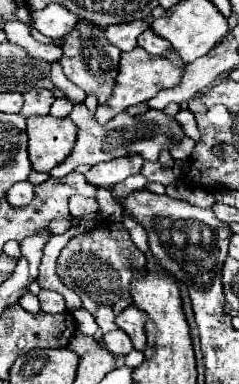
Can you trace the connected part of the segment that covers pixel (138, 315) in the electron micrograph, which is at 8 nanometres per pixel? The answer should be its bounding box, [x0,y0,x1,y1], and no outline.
[116,306,148,352]

